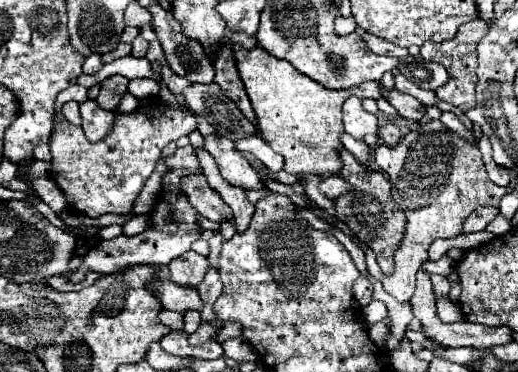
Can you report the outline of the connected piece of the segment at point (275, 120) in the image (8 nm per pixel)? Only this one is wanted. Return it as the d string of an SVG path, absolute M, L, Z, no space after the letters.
M234 47L234 57L238 73L246 85L246 93L256 113L260 137L286 159L284 171L292 175L298 173L316 173L320 177L338 175L342 171L340 137L344 131L330 129L322 131L322 123L324 127L328 127L332 123L338 125L342 121L340 107L348 95L355 95L360 99L381 98L380 81L366 81L358 87L350 88L350 91L328 91L306 75L302 75L300 71L296 71L288 61L272 57L262 47L254 47L252 51Z

